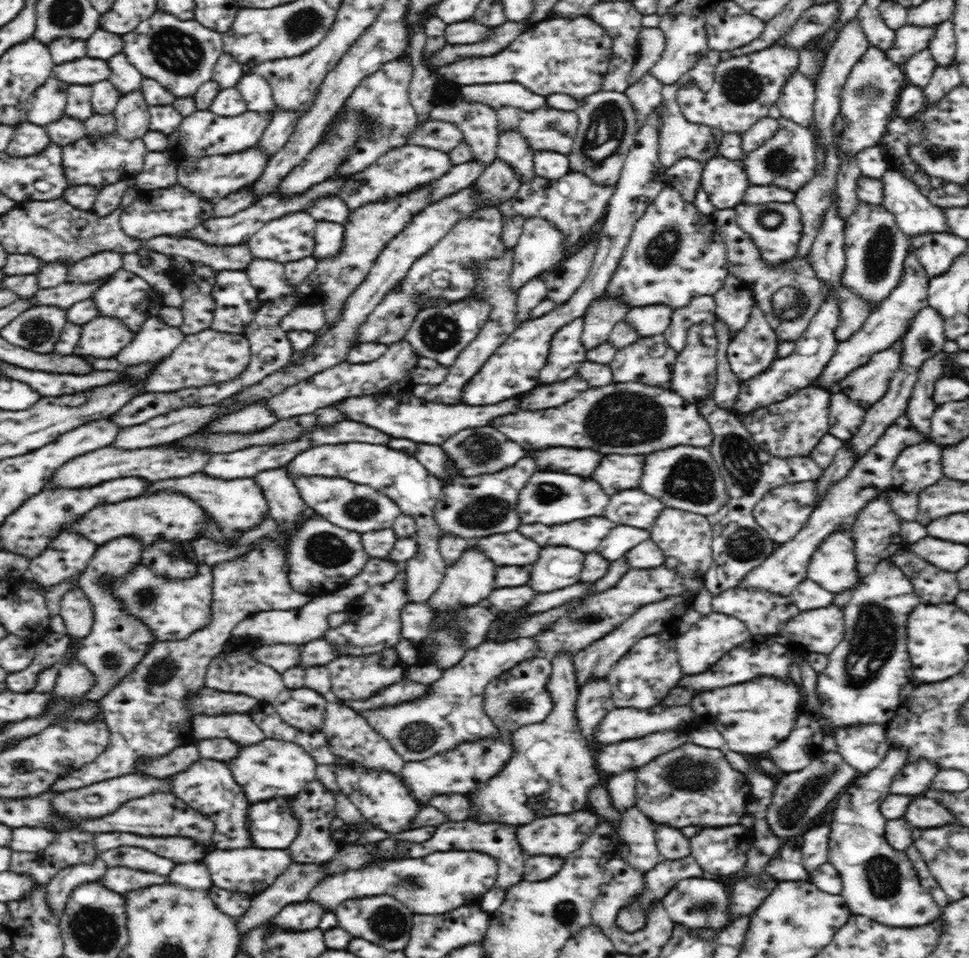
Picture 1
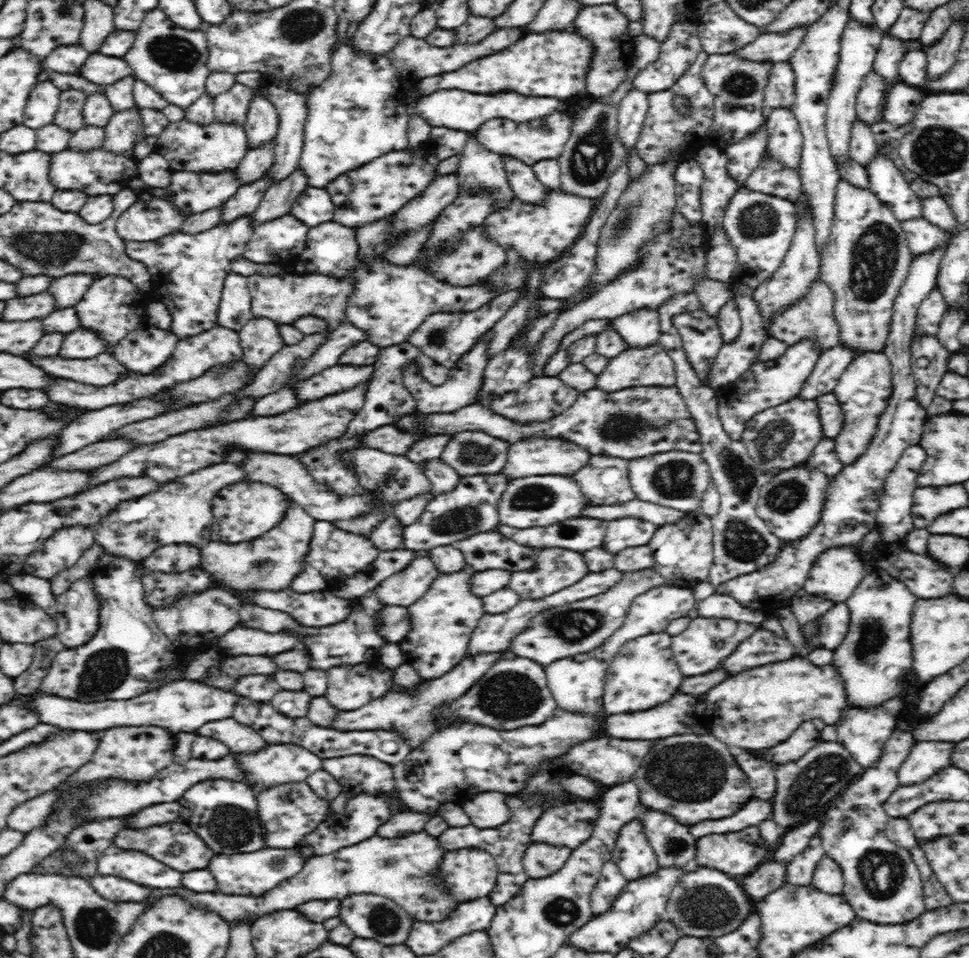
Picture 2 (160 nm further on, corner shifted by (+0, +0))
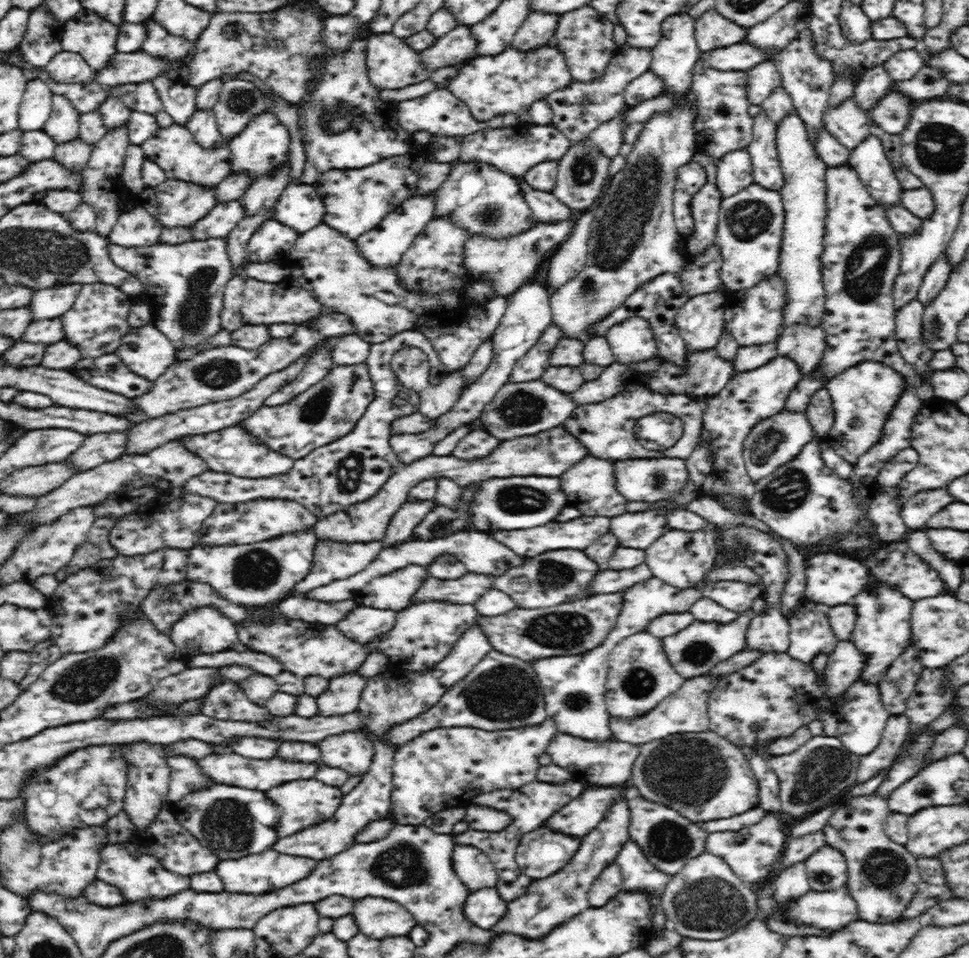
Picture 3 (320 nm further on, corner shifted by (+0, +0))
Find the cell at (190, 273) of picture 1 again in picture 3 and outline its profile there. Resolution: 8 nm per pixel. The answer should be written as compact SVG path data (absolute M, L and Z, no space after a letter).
M210 238L204 241L192 239L180 244L155 243L148 247L131 248L111 244L110 259L118 269L134 275L142 283L144 289L141 299L149 302L148 306L153 315L150 324L165 334L177 351L182 348L194 348L223 329L223 294L228 282L235 276L232 263L228 259L228 238Z

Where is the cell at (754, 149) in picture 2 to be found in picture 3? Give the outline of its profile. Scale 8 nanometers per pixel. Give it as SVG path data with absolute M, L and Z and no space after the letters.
M746 148L724 154L714 167L718 190L723 199L738 194L744 187L754 183L753 164Z

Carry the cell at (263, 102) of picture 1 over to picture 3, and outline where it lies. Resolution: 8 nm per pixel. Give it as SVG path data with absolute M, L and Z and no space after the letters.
M264 112L264 114L258 114L240 134L231 138L228 145L229 154L231 154L229 158L231 174L244 174L245 172L254 181L288 161L290 133L276 115L272 112Z

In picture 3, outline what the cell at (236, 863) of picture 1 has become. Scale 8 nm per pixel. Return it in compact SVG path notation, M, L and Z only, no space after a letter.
M268 848L262 854L252 854L240 860L224 860L216 866L216 874L222 878L226 892L268 894L310 876L316 870L316 866L318 862L312 858L278 854L273 848Z

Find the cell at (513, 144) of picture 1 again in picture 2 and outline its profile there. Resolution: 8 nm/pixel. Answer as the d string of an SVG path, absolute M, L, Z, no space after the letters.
M502 156L502 164L515 198L534 206L544 202L547 188L537 179L532 166L513 156Z

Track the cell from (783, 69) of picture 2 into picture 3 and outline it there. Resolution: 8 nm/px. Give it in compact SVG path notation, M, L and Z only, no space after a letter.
M773 60L764 61L749 68L746 74L745 89L750 104L761 105L777 86L783 84L781 74Z

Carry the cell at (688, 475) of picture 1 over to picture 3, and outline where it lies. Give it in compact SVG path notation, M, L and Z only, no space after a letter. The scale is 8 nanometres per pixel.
M656 456L656 458L640 458L640 460L618 460L618 462L614 462L614 470L616 470L616 474L614 474L616 476L616 490L634 502L654 503L658 500L671 500L671 496L677 493L690 479L686 461L681 458Z

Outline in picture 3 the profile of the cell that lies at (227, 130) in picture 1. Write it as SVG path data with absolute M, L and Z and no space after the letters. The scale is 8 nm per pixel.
M172 124L159 128L152 138L146 139L141 144L141 147L146 158L155 162L170 180L180 179L213 188L231 174L228 141L224 140L218 148L202 148L186 125Z

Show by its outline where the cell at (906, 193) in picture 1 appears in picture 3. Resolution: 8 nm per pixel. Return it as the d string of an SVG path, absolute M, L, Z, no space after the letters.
M870 135L852 149L849 164L878 203L901 205L904 188L896 178L895 170L878 137Z

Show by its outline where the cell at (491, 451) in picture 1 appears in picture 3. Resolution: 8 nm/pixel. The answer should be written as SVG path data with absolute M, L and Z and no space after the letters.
M474 429L458 441L451 455L457 459L474 460L488 456L500 443L500 440L486 430Z

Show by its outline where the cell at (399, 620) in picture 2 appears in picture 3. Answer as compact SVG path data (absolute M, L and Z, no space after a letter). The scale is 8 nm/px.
M360 606L336 622L336 628L354 642L367 643L384 636L394 626L396 615L395 610Z

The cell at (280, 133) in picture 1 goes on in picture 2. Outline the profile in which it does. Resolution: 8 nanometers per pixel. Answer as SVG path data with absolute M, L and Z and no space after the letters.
M275 138L258 146L248 149L247 155L235 169L235 177L239 184L246 185L256 182L272 166L275 155Z

